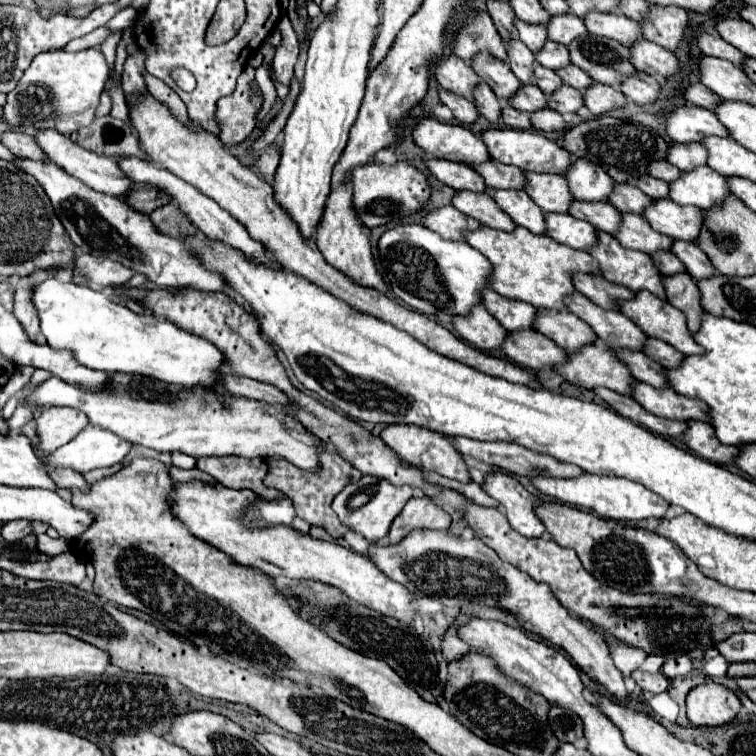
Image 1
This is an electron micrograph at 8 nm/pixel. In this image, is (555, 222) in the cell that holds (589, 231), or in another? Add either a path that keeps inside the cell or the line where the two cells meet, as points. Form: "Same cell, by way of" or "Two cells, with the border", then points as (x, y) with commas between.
Same cell, by way of (583, 236), (557, 218)

